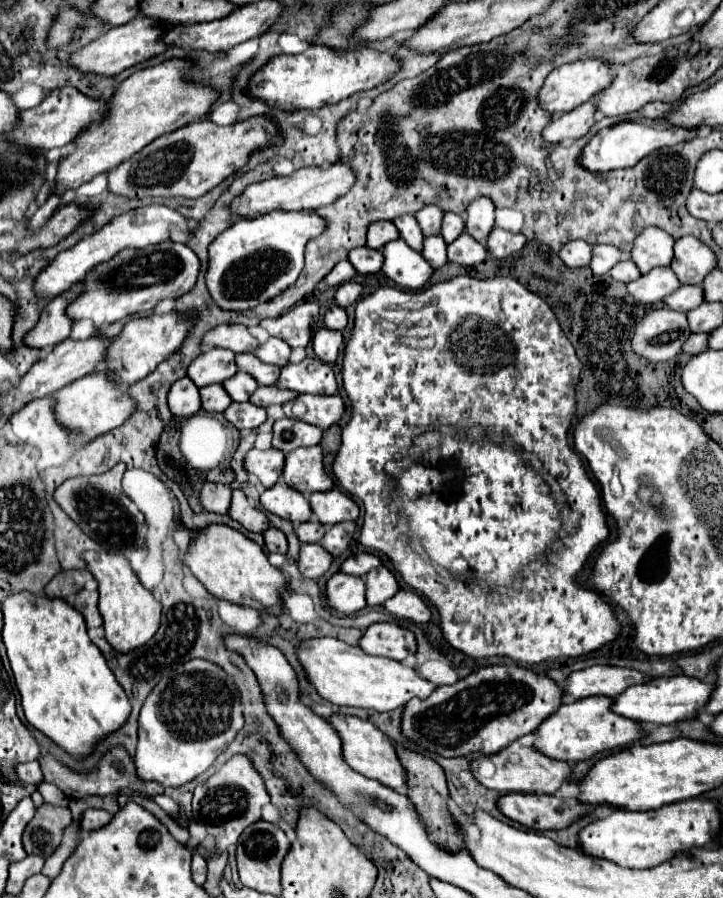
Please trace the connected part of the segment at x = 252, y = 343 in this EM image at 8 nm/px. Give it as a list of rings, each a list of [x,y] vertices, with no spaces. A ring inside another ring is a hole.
[[[218,325],[208,331],[202,339],[202,345],[230,349],[234,353],[254,353],[258,349],[258,339],[248,333],[244,325]]]

